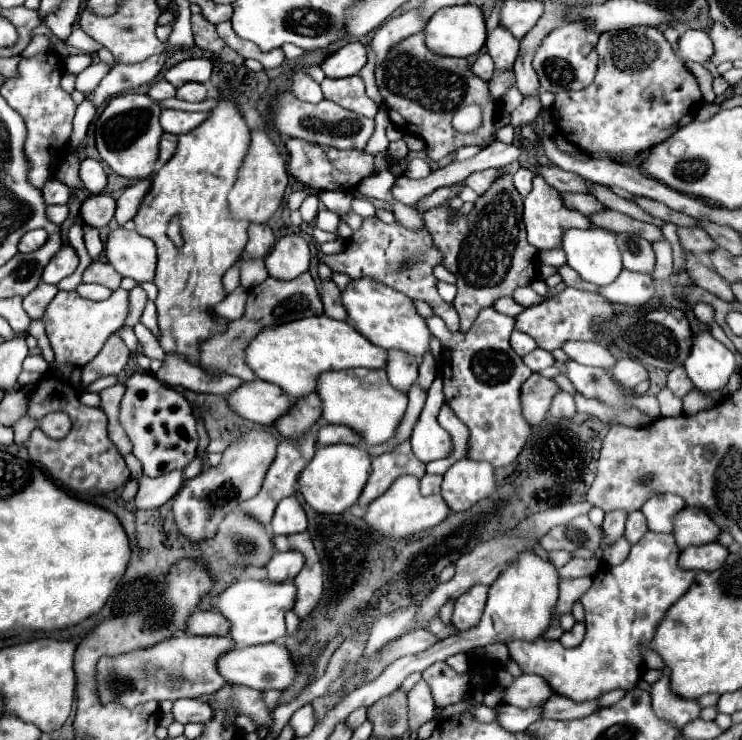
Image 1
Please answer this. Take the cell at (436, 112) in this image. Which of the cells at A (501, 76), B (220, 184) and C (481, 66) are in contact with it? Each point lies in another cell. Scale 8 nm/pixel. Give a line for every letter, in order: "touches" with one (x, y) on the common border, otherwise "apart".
A: touches (490, 93)
B: apart
C: touches (477, 75)

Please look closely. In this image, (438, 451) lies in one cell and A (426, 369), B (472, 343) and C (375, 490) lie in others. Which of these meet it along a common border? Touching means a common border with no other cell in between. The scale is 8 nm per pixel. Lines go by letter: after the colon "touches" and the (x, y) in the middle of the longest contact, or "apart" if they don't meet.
A: touches (431, 382)
B: touches (442, 388)
C: touches (415, 454)

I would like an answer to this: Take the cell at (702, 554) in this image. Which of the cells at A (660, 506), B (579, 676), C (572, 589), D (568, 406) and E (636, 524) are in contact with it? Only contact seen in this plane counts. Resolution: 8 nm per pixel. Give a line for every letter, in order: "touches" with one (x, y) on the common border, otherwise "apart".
A: apart
B: touches (681, 566)
C: apart
D: apart
E: apart

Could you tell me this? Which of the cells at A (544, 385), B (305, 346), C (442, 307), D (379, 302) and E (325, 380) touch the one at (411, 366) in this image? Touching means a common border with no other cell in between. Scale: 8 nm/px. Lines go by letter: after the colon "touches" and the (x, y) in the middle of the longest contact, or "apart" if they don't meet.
A: apart
B: touches (387, 359)
C: apart
D: touches (404, 351)
E: touches (391, 383)

